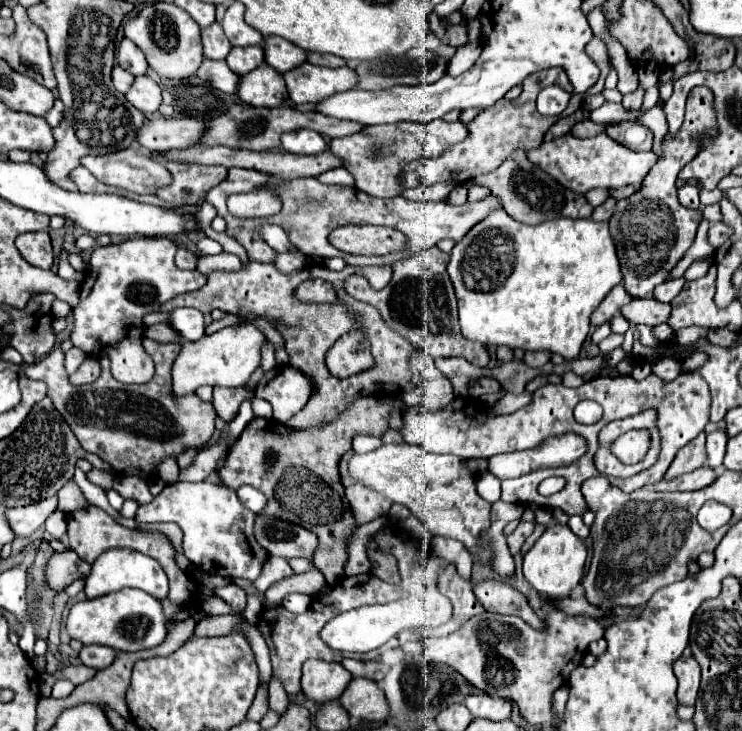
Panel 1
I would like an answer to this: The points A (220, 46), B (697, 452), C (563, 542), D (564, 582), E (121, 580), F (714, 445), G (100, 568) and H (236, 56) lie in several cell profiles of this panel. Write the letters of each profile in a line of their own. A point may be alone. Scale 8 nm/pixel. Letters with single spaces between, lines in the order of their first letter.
A
B
C D
E G
F
H

